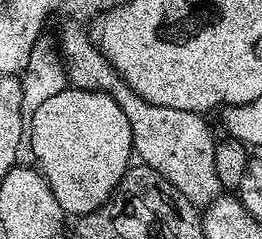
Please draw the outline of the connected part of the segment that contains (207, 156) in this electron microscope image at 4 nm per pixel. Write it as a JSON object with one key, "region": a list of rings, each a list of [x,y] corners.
{"region":[[[120,82],[114,91],[120,108],[133,130],[135,155],[144,166],[153,167],[165,176],[175,189],[179,189],[194,205],[206,205],[222,194],[221,179],[217,176],[217,155],[213,152],[213,135],[205,131],[205,123],[196,111],[171,109],[148,103],[127,84]]]}

